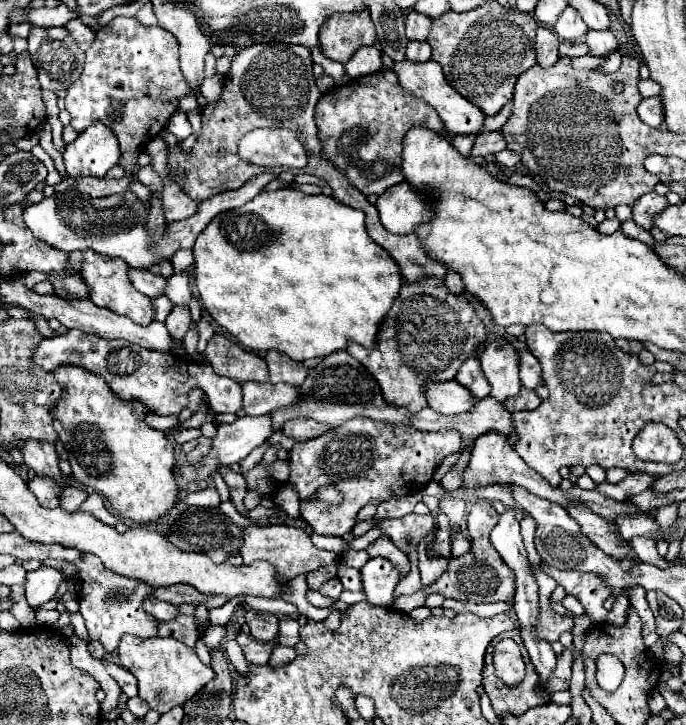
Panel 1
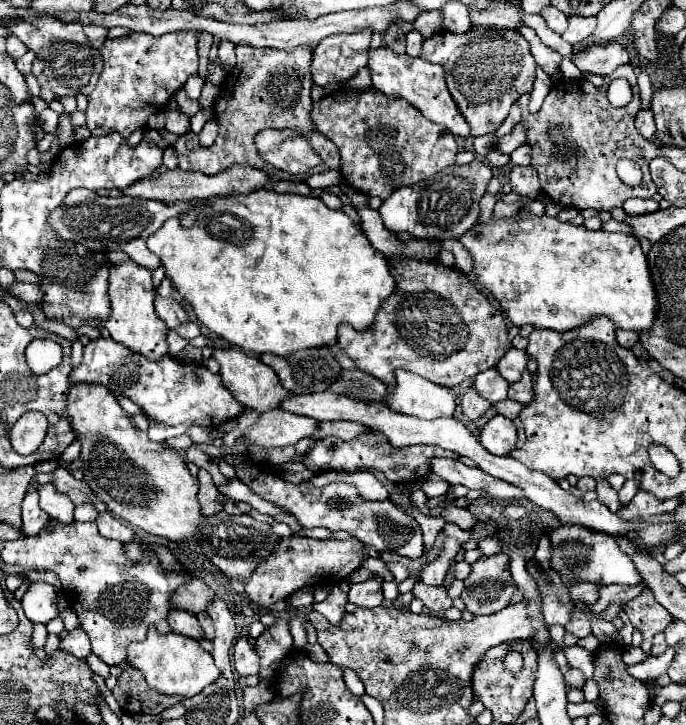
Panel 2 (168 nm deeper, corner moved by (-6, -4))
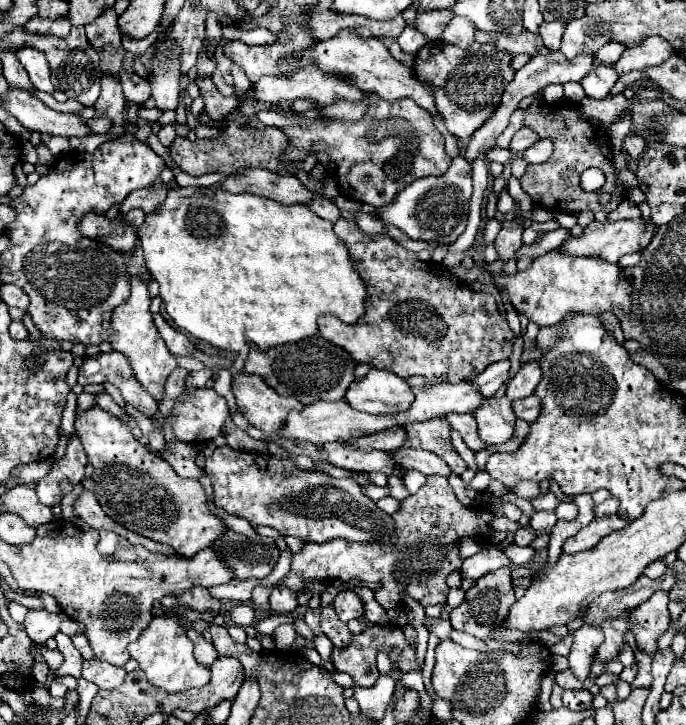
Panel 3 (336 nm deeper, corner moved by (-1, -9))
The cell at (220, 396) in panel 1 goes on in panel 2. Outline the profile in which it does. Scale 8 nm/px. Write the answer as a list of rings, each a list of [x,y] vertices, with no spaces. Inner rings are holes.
[[[113,339],[89,341],[89,345],[85,345],[83,363],[71,371],[71,381],[97,383],[111,391],[117,389],[141,407],[149,419],[165,425],[199,425],[211,429],[235,419],[243,411],[243,405],[237,403],[221,383],[221,375],[213,375],[205,365],[183,363],[169,355],[161,361],[149,361]]]

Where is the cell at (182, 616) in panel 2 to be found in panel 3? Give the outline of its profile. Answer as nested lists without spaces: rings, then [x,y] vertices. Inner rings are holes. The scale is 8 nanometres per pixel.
[[[188,628],[188,638],[194,642],[194,656],[197,662],[202,662],[202,664],[212,664],[216,658],[218,658],[218,652],[216,648],[204,639],[204,636],[192,628]]]

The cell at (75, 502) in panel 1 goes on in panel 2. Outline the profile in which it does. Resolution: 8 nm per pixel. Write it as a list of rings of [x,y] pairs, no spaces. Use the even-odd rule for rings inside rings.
[[[35,483],[35,489],[39,493],[39,505],[45,509],[47,515],[51,515],[51,519],[59,519],[65,523],[73,521],[73,503],[67,495],[57,491],[51,483]]]

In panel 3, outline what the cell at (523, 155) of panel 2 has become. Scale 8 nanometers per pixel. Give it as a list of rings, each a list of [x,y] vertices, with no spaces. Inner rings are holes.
[[[538,140],[534,146],[530,146],[528,150],[522,152],[522,158],[528,164],[540,164],[544,160],[548,160],[552,154],[552,142],[550,140]]]

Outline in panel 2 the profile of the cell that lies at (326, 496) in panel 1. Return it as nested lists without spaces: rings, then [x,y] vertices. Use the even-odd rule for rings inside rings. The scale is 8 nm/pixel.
[[[253,461],[233,463],[235,475],[243,481],[255,495],[277,505],[279,509],[291,513],[301,527],[325,527],[329,531],[347,531],[357,537],[361,543],[375,547],[377,551],[395,551],[397,555],[405,555],[417,559],[423,555],[423,533],[419,523],[403,513],[399,507],[391,507],[391,501],[365,501],[353,485],[335,481],[325,487],[313,487],[309,481],[291,483],[279,477],[277,471],[269,471],[263,465]]]

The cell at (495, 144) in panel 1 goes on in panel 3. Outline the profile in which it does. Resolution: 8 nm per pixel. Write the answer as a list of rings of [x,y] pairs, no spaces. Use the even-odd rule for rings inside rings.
[[[520,128],[516,134],[514,134],[514,138],[512,138],[512,142],[510,142],[510,152],[524,152],[526,148],[530,148],[532,144],[536,144],[540,138],[530,130],[530,128]]]

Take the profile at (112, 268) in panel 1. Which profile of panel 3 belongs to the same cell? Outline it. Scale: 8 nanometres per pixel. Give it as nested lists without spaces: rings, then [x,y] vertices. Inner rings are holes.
[[[130,276],[130,288],[132,288],[130,298],[112,312],[112,330],[114,330],[114,334],[110,338],[110,344],[112,344],[114,350],[122,352],[128,358],[128,362],[130,362],[134,374],[136,374],[136,380],[152,396],[162,400],[166,378],[170,376],[170,372],[176,368],[178,362],[170,354],[166,342],[160,338],[160,334],[158,334],[158,330],[156,330],[156,326],[152,322],[148,284],[140,276]]]

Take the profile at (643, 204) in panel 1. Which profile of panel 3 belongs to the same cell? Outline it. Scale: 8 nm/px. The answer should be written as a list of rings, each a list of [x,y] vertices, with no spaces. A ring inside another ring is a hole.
[[[624,200],[616,210],[612,210],[608,214],[608,220],[622,220],[622,218],[640,218],[642,212],[638,208],[638,204],[630,202],[630,200]]]

